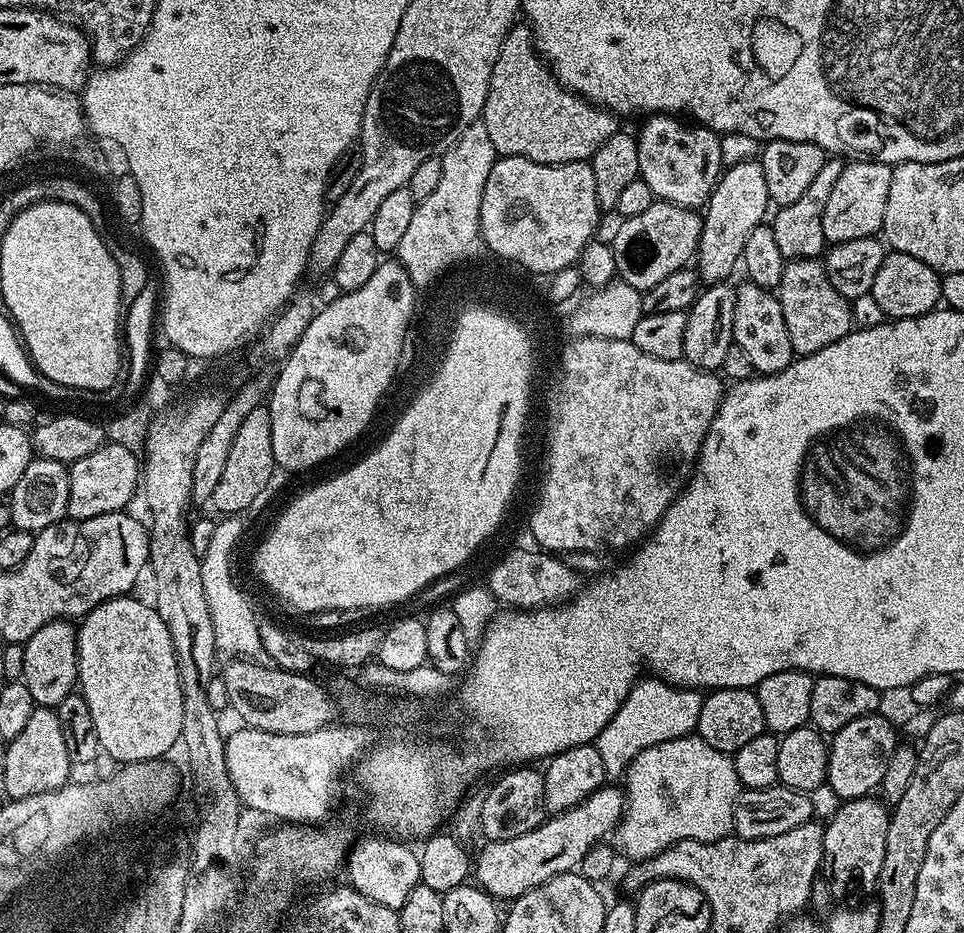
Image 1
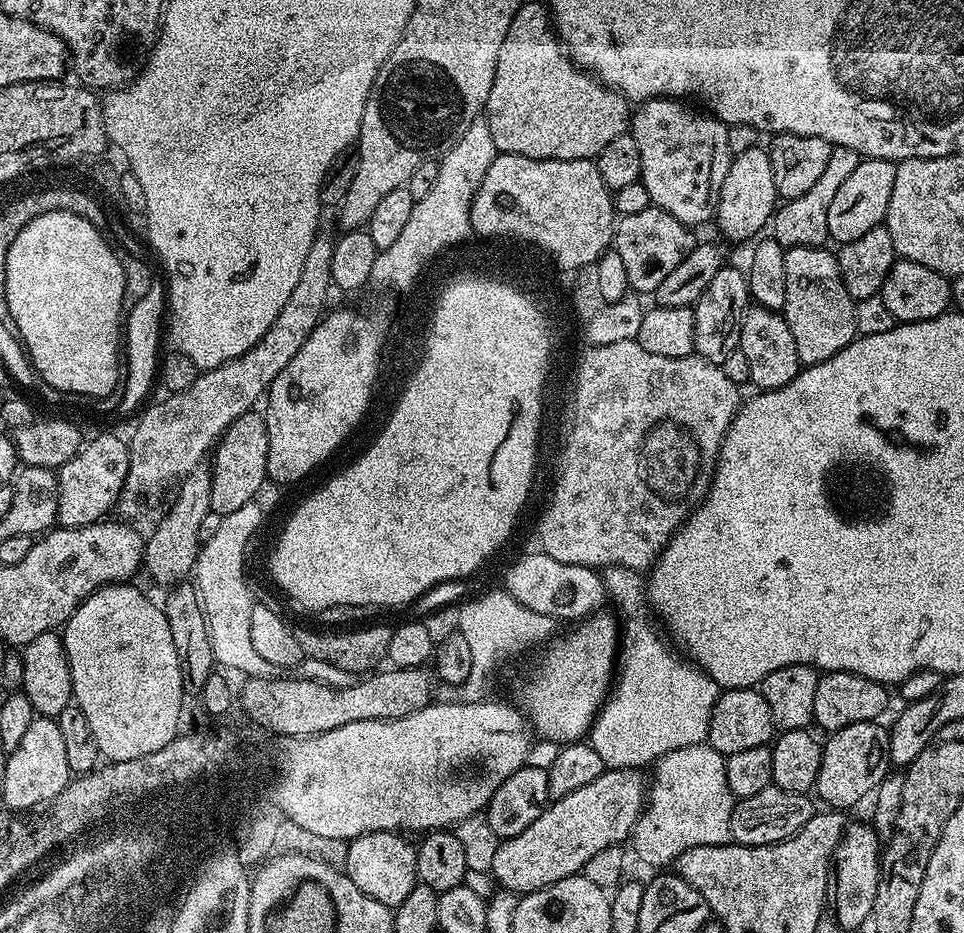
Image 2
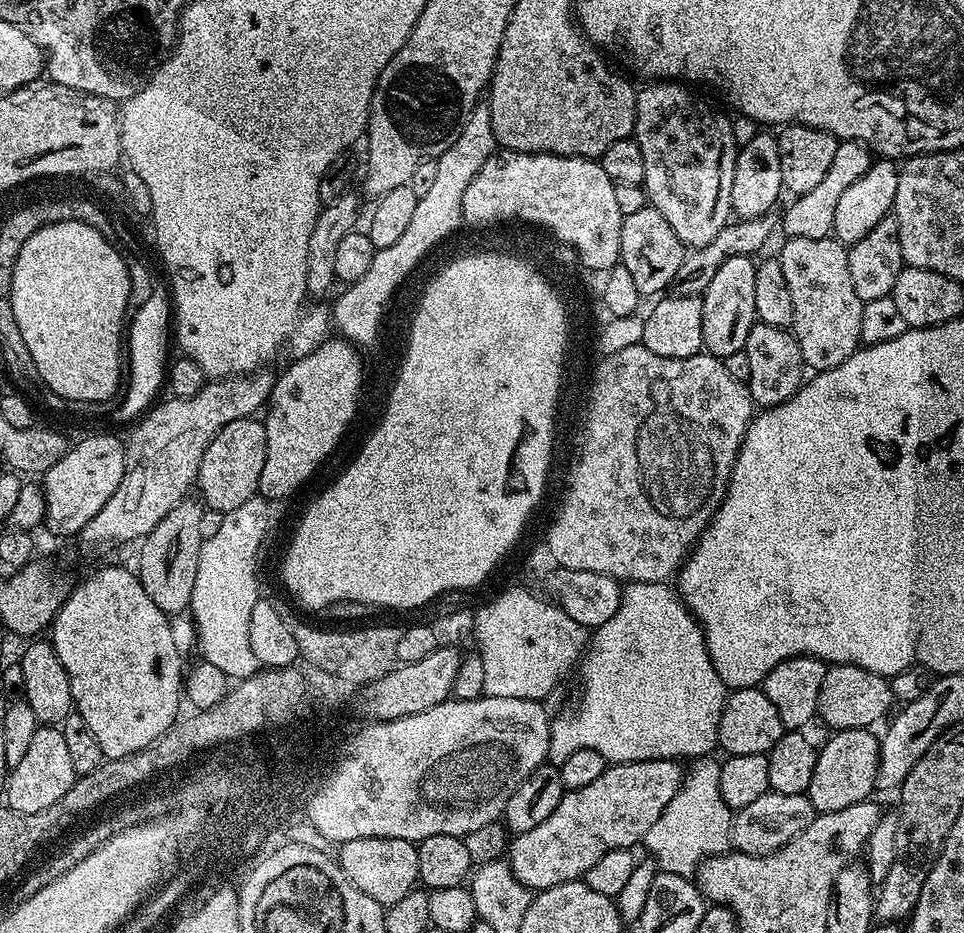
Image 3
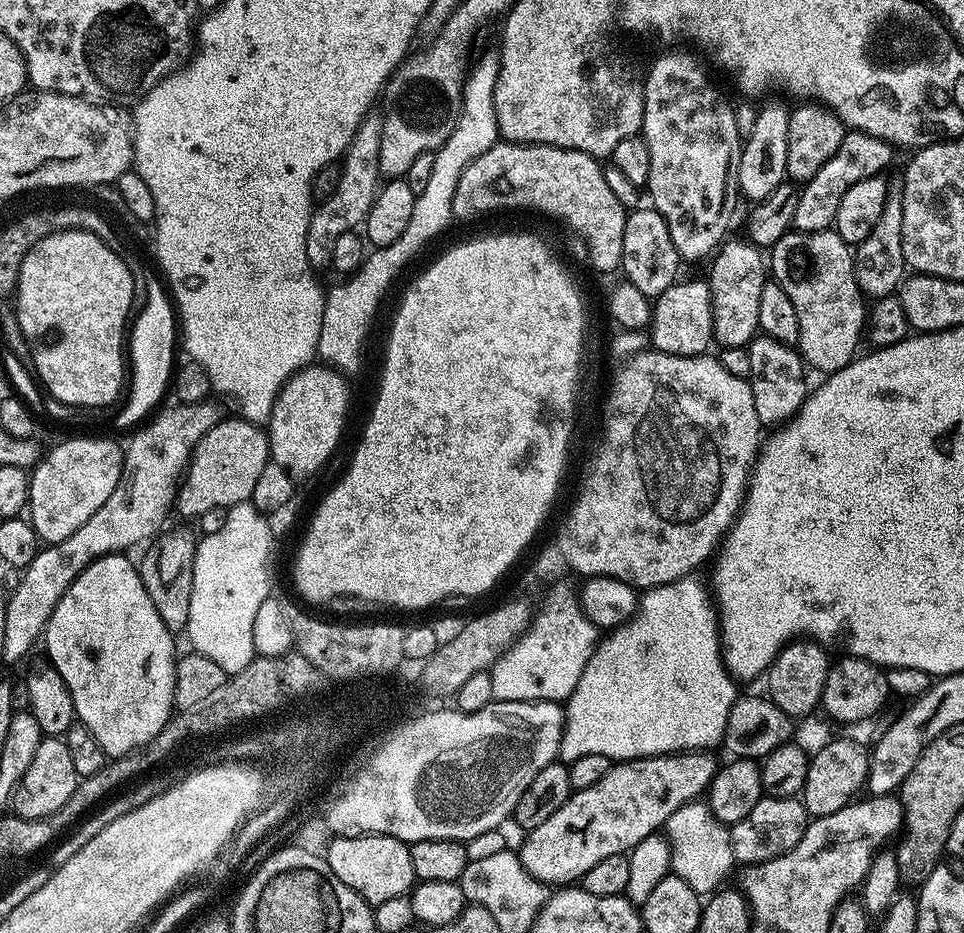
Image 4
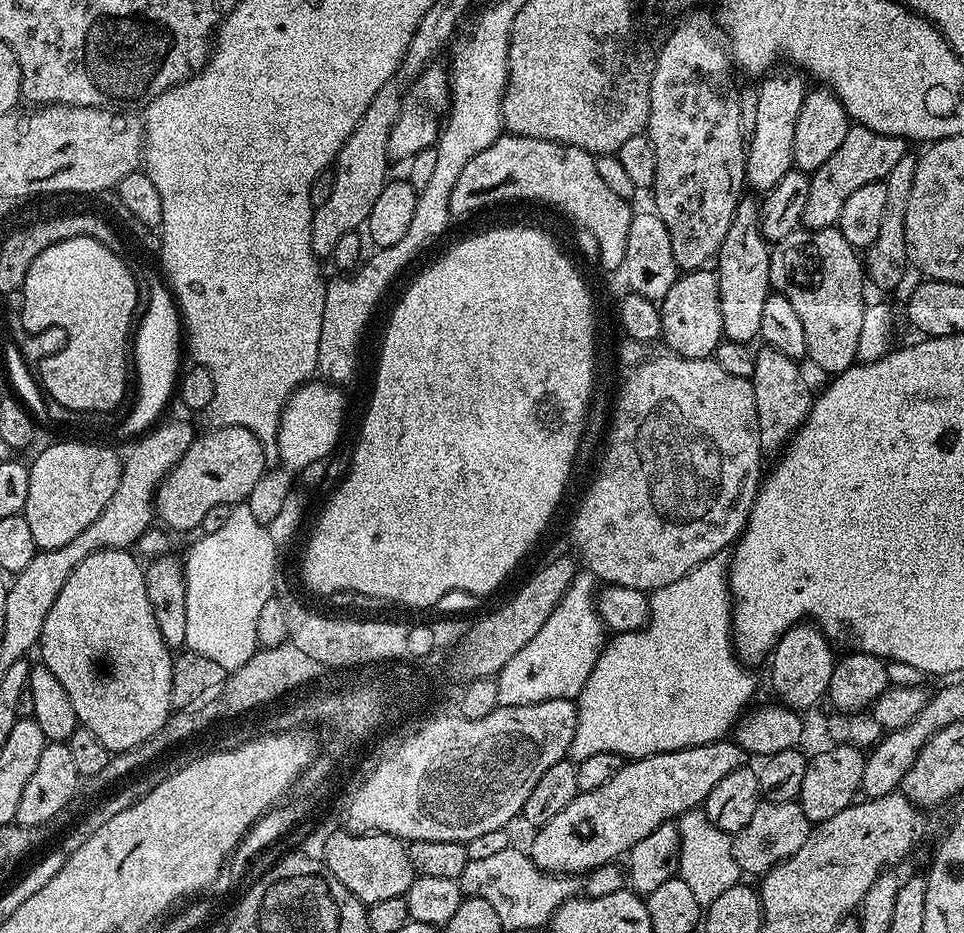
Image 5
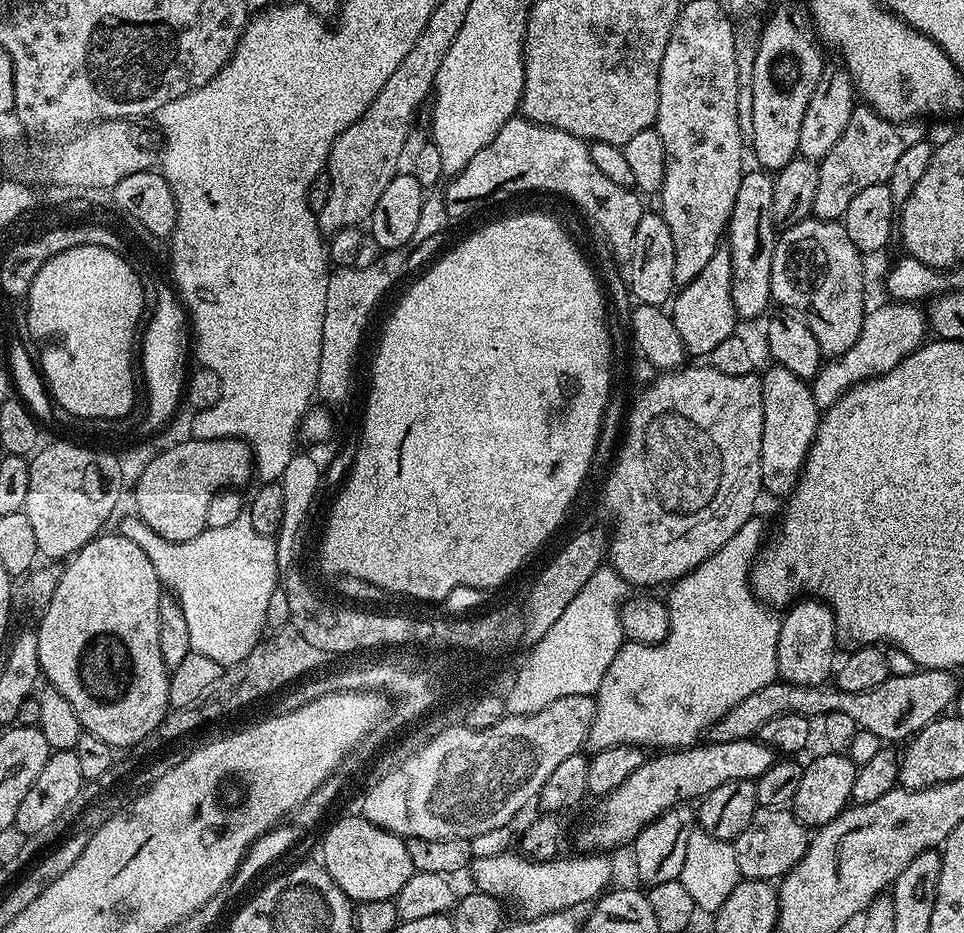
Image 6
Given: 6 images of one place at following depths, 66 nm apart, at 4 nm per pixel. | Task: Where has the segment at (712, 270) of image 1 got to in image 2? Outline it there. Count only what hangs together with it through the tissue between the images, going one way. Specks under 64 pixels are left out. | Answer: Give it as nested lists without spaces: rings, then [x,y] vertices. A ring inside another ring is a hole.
[[[755,146],[735,153],[732,165],[726,174],[726,182],[722,182],[722,194],[718,198],[714,224],[720,227],[720,232],[728,240],[748,240],[751,236],[759,237],[760,231],[769,227],[770,221],[778,207],[778,197],[774,186],[774,170],[770,170],[768,148]]]

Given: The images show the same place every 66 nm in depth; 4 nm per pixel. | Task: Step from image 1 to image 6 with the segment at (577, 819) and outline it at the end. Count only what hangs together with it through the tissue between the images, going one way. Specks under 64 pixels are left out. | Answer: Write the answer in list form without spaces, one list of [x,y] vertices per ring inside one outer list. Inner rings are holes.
[[[759,738],[739,740],[738,742],[718,742],[717,744],[704,742],[699,746],[664,750],[653,756],[656,757],[653,760],[652,757],[645,759],[644,764],[638,766],[638,770],[634,770],[634,774],[630,774],[630,778],[626,778],[626,782],[622,782],[616,790],[597,803],[600,804],[596,808],[597,816],[589,822],[588,829],[580,836],[581,842],[586,846],[585,849],[608,850],[604,848],[620,848],[623,844],[624,847],[631,845],[636,835],[650,822],[654,822],[663,812],[692,802],[688,800],[699,801],[708,796],[710,790],[718,790],[718,786],[722,786],[726,782],[755,781],[762,774],[766,774],[766,770],[770,770],[770,766],[774,763],[773,749],[762,743]]]

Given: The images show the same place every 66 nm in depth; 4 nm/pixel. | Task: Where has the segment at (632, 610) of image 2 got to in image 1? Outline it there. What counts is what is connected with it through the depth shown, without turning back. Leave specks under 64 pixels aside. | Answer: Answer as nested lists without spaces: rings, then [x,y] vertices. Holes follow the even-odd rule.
[[[641,678],[633,684],[628,697],[610,718],[610,722],[595,740],[596,749],[602,754],[605,773],[616,776],[627,769],[629,762],[642,750],[658,746],[658,742],[670,742],[695,733],[698,714],[702,714],[704,696],[695,688],[679,688],[659,678]]]

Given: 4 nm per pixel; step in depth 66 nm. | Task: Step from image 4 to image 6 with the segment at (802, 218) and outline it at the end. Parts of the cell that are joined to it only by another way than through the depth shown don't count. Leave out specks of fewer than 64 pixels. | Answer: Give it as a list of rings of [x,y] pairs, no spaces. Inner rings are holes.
[[[856,107],[850,122],[846,122],[846,130],[842,130],[842,138],[834,142],[834,150],[819,161],[818,195],[814,198],[812,216],[817,220],[843,221],[854,197],[866,186],[887,184],[894,166],[898,166],[898,157],[914,142],[925,139],[922,125],[920,120],[888,120],[870,107]]]

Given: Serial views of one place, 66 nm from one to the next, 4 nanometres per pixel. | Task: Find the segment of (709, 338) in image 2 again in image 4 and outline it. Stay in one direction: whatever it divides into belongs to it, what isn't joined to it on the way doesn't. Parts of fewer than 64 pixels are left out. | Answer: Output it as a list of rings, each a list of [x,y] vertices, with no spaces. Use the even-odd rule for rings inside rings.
[[[744,238],[731,240],[721,243],[711,257],[712,273],[706,276],[712,295],[712,335],[721,349],[742,348],[752,343],[760,326],[758,301],[762,299],[766,279],[766,260],[760,257],[761,249]]]

